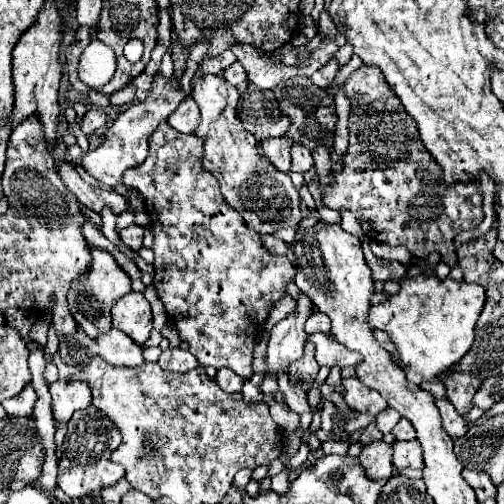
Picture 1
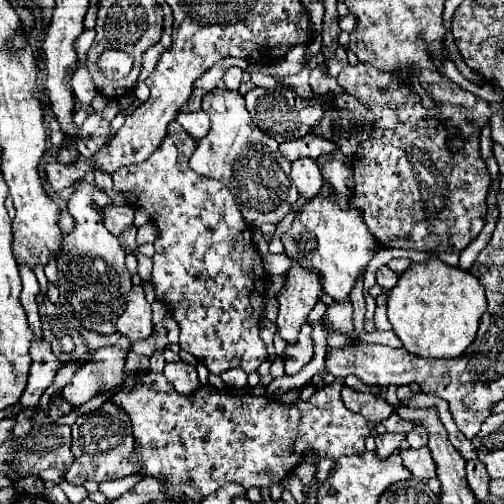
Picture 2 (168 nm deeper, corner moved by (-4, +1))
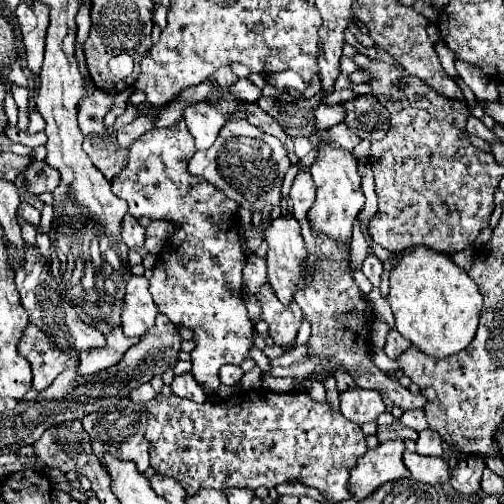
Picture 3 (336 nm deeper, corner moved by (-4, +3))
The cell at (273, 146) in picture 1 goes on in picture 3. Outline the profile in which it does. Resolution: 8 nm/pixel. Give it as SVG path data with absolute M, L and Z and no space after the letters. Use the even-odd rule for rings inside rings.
M340 123L328 131L316 131L316 135L312 135L310 141L312 141L312 147L318 147L318 143L322 143L322 141L334 141L340 147L352 151L360 143L360 137L354 135L344 123Z

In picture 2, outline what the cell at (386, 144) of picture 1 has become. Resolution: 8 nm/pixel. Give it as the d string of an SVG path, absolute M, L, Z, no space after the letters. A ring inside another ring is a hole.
M358 63L354 67L352 65L344 67L342 73L338 75L338 83L346 89L346 93L362 101L362 105L366 105L370 113L374 113L374 121L376 121L374 133L366 141L358 143L358 149L352 157L352 173L354 173L356 187L352 191L350 203L362 211L366 225L384 247L414 249L422 253L462 251L464 247L468 247L472 239L478 237L488 213L486 193L492 179L488 175L486 163L482 161L479 145L476 143L480 137L480 129L488 123L492 112L488 102L472 95L470 91L460 89L446 75L430 73L430 71L416 71L416 75L422 87L431 90L428 93L434 97L434 100L444 104L446 125L442 125L434 117L430 121L430 113L422 107L420 97L414 95L414 91L406 87L406 83L398 81L398 77L390 73L382 73L366 63ZM457 134L462 135L467 145L459 151L448 151L446 137Z

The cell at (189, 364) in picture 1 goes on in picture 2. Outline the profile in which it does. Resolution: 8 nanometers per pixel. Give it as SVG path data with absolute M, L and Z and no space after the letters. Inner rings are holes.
M184 361L166 363L164 375L174 385L174 389L182 395L188 395L188 393L196 391L198 385L200 385L198 375L196 375L196 367L190 365L190 363L184 363Z

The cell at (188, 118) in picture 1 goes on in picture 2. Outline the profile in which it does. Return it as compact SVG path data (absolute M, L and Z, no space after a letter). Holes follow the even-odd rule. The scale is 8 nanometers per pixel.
M180 111L176 121L194 137L194 139L202 139L208 131L210 131L210 121L206 117L204 111L194 111L194 113L186 113Z

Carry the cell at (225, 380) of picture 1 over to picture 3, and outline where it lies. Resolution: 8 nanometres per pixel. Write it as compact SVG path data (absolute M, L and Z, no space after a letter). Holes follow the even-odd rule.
M222 365L220 367L220 381L224 385L236 385L242 379L244 371L238 365Z

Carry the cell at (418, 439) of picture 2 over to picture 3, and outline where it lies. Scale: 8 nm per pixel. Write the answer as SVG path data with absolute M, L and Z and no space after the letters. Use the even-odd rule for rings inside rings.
M424 429L424 431L420 431L420 437L416 441L416 451L420 455L428 455L428 457L442 457L444 455L444 443L434 431Z

